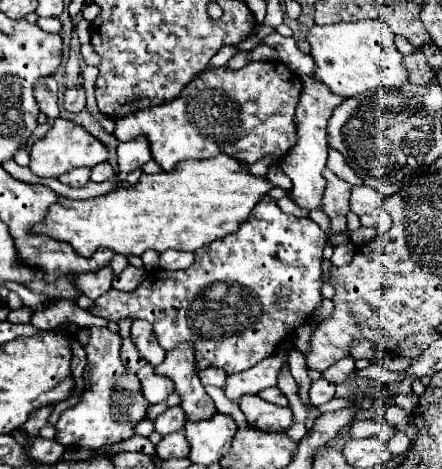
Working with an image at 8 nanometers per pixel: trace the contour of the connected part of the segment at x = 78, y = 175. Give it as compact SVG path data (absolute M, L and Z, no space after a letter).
M82 167L82 169L74 169L70 173L64 173L58 177L64 185L70 185L70 187L84 187L88 181L90 181L90 169Z

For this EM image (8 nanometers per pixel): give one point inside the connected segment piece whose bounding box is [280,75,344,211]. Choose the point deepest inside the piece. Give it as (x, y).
(305, 165)

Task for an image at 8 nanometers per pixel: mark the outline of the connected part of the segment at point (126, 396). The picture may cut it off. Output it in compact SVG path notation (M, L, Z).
M88 327L88 331L90 331L90 339L88 339L88 345L84 345L86 359L88 359L86 371L84 371L84 393L74 407L62 411L62 415L56 423L56 441L64 447L100 451L102 447L108 447L108 445L114 445L114 443L120 443L120 441L134 437L134 427L146 417L148 405L146 405L146 399L142 395L140 379L120 359L120 345L122 345L120 335L112 333L106 327Z

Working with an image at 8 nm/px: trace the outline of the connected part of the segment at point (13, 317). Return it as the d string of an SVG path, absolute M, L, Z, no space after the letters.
M20 307L20 309L10 309L10 313L8 313L8 317L6 317L6 319L8 319L10 323L26 324L30 323L32 313L34 313L34 311L32 309L28 309L28 307Z

